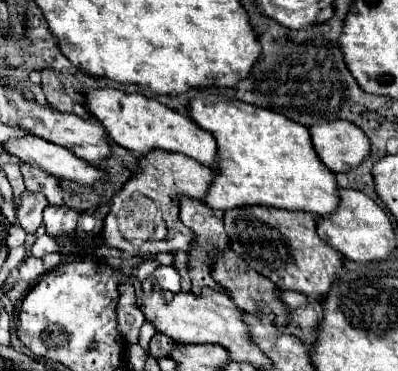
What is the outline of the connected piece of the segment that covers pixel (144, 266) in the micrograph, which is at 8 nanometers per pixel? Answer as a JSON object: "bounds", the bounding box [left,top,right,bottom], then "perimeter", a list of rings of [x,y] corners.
{"bounds":[136,255,158,281],"perimeter":[[[146,255],[146,261],[142,261],[142,263],[136,267],[136,273],[138,273],[138,279],[140,279],[140,281],[144,281],[144,279],[158,267],[158,263],[156,263],[156,261],[150,261],[150,257],[152,257],[152,255]]]}

